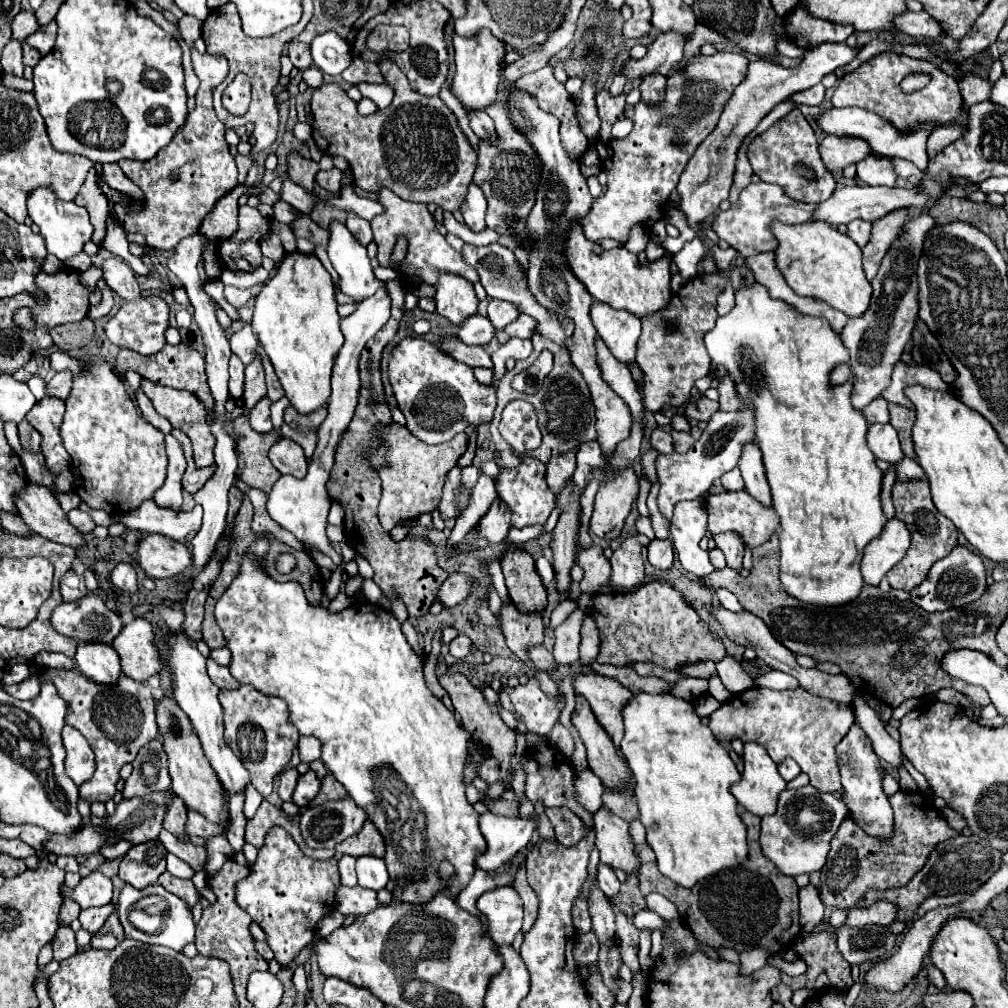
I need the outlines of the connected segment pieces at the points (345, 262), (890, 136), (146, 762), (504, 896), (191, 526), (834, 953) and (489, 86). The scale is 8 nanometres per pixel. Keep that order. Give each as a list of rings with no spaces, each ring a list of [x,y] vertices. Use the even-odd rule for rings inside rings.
[[[334,221],[330,225],[328,257],[334,269],[338,269],[338,289],[352,297],[354,303],[362,303],[382,287],[382,283],[374,277],[370,259],[366,255],[366,245],[358,243],[344,223]]]
[[[844,107],[844,109],[828,109],[824,113],[820,113],[816,117],[818,127],[824,133],[830,135],[848,135],[848,137],[860,137],[864,141],[868,141],[868,145],[886,155],[886,157],[902,157],[912,161],[922,173],[928,171],[928,153],[926,153],[926,139],[930,135],[932,127],[922,127],[920,131],[912,131],[912,135],[896,135],[896,131],[892,131],[888,127],[888,123],[884,123],[884,119],[880,119],[880,115],[872,115],[872,111],[864,111],[864,109],[856,109],[856,107]]]
[[[162,737],[150,741],[132,761],[132,775],[124,785],[124,799],[132,795],[148,795],[154,789],[170,787],[168,757],[162,747]]]
[[[506,885],[482,893],[478,909],[488,919],[488,933],[494,943],[512,943],[522,929],[522,899],[514,887]]]
[[[148,499],[138,509],[124,513],[120,521],[128,529],[158,533],[176,541],[184,541],[188,533],[200,531],[202,517],[203,509],[200,505],[195,505],[192,511],[172,511],[172,509],[168,511],[168,509],[156,507],[152,499]]]
[[[820,931],[820,933],[806,933],[796,941],[796,951],[808,965],[808,989],[814,989],[814,979],[820,973],[826,973],[830,985],[846,991],[852,987],[850,977],[850,963],[844,961],[842,953],[836,947],[836,931]]]
[[[480,31],[476,37],[460,37],[454,33],[452,43],[456,51],[456,75],[452,79],[452,93],[468,113],[484,111],[498,101],[496,93],[500,83],[500,59],[504,59],[504,45],[490,31]]]

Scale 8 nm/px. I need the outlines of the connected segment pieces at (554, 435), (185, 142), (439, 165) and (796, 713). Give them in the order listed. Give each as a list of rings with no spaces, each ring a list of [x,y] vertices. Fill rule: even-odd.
[[[534,333],[532,335],[532,345],[534,345],[534,351],[528,359],[524,361],[518,361],[516,367],[512,371],[508,371],[502,381],[498,383],[496,391],[498,391],[498,407],[494,411],[494,419],[490,423],[490,431],[492,431],[492,441],[496,445],[496,453],[498,453],[498,459],[496,463],[498,465],[508,465],[508,459],[518,459],[518,455],[514,453],[514,449],[502,439],[502,435],[498,433],[498,423],[500,423],[500,413],[504,409],[504,405],[508,401],[514,401],[514,399],[526,399],[530,401],[534,407],[536,407],[536,415],[538,415],[538,423],[540,423],[540,429],[542,429],[542,445],[538,449],[534,449],[534,457],[540,459],[542,463],[548,463],[548,459],[552,455],[558,455],[558,453],[564,453],[564,451],[570,451],[574,447],[578,447],[580,443],[584,441],[592,441],[596,439],[596,433],[592,429],[592,423],[594,423],[594,403],[592,403],[592,397],[590,397],[590,391],[588,391],[588,385],[582,377],[580,371],[576,371],[574,363],[570,361],[570,355],[568,355],[568,349],[560,347],[558,343],[550,341],[548,337],[540,335],[540,333]],[[542,349],[550,349],[554,353],[554,369],[546,375],[544,379],[544,385],[542,389],[536,393],[536,395],[524,395],[524,393],[518,393],[512,389],[512,379],[514,375],[518,375],[520,371],[528,369],[536,357],[540,355]]]
[[[184,15],[178,21],[180,35],[184,41],[190,41],[192,47],[192,65],[194,73],[200,79],[200,89],[196,93],[196,109],[188,113],[186,125],[176,133],[176,139],[156,159],[150,161],[134,161],[122,159],[118,161],[122,171],[128,179],[132,179],[146,197],[144,211],[136,215],[126,215],[124,227],[130,233],[142,233],[146,243],[154,249],[172,251],[180,239],[188,235],[196,235],[202,219],[214,207],[214,203],[226,195],[232,187],[238,185],[236,181],[236,163],[228,151],[228,143],[224,139],[224,123],[218,121],[214,107],[212,107],[212,91],[216,85],[224,81],[228,73],[228,61],[222,55],[200,55],[192,41],[200,37],[200,19],[194,15]]]
[[[382,61],[382,75],[394,87],[394,101],[386,109],[362,117],[346,91],[328,83],[312,95],[312,139],[326,155],[344,155],[354,175],[354,185],[368,193],[382,187],[406,201],[436,203],[444,211],[456,211],[466,199],[476,169],[476,151],[456,125],[454,113],[436,97],[424,97],[410,89],[406,75],[392,61]]]
[[[752,687],[720,705],[720,709],[710,715],[708,727],[718,741],[740,737],[742,741],[760,743],[776,763],[782,763],[784,757],[792,757],[800,769],[810,775],[810,783],[818,791],[838,793],[840,773],[834,747],[848,733],[852,723],[854,713],[850,707],[844,707],[844,703],[820,699],[800,687],[786,691]]]

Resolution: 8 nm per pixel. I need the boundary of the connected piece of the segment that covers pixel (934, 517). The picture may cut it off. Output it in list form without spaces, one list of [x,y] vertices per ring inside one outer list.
[[[914,481],[914,483],[896,483],[894,489],[892,489],[892,497],[894,497],[894,507],[896,507],[896,517],[898,519],[904,519],[904,523],[908,525],[910,533],[912,533],[912,543],[904,555],[904,559],[900,563],[896,563],[896,567],[892,567],[888,573],[886,573],[886,579],[888,583],[894,587],[894,589],[904,589],[904,591],[912,591],[914,587],[918,587],[930,567],[946,557],[956,545],[958,545],[958,531],[956,527],[952,525],[950,519],[946,519],[938,509],[936,505],[932,503],[932,497],[930,497],[930,485],[928,481]]]

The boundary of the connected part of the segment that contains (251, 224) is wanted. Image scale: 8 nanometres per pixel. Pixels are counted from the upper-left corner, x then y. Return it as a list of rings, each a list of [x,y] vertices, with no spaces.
[[[248,205],[240,207],[240,229],[220,243],[220,259],[228,269],[254,273],[262,265],[260,241],[270,231],[270,219]]]

